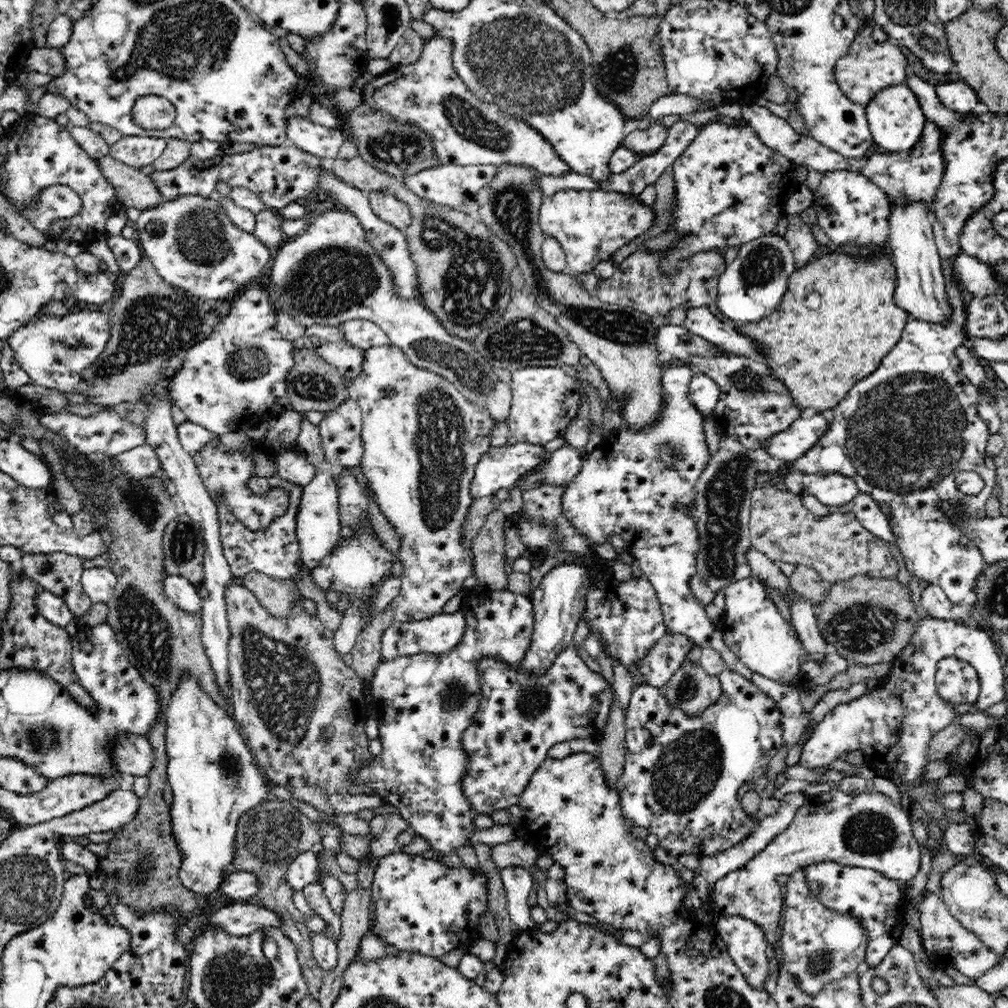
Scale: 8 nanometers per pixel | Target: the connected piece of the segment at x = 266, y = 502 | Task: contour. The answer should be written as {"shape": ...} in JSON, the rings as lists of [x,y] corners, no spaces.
{"shape":[[[212,434],[209,440],[202,445],[196,452],[191,453],[193,463],[196,464],[197,474],[200,475],[202,483],[208,494],[212,496],[215,502],[220,502],[221,506],[225,506],[231,512],[233,518],[242,522],[242,526],[252,532],[264,532],[272,521],[281,517],[289,506],[289,491],[283,487],[277,486],[267,490],[266,493],[257,495],[246,486],[247,480],[258,470],[255,469],[254,462],[250,452],[258,451],[264,453],[274,463],[277,459],[287,452],[286,445],[280,445],[276,441],[270,441],[266,435],[259,440],[250,439],[250,446],[242,452],[225,452],[220,444],[219,435]]]}

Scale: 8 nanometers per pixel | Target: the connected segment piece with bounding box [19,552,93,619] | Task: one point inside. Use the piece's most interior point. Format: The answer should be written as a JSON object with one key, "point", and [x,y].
{"point":[59,573]}

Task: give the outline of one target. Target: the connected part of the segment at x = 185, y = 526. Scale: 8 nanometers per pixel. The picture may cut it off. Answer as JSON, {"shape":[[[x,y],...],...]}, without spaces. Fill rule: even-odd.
{"shape":[[[182,512],[168,523],[162,536],[167,574],[183,576],[192,584],[203,580],[205,542],[198,524]]]}

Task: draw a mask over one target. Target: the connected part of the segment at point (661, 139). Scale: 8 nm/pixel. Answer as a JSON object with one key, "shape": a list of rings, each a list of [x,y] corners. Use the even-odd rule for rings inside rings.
{"shape":[[[653,121],[644,130],[632,126],[621,141],[621,145],[641,157],[655,153],[666,142],[667,136],[667,128],[659,121]]]}

